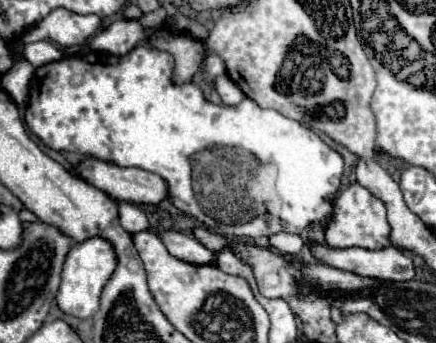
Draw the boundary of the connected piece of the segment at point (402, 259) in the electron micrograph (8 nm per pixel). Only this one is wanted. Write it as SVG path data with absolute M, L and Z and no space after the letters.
M311 244L311 252L321 262L359 276L377 280L395 280L395 282L415 278L411 258L403 250L393 246L385 250L361 250L361 248L333 250L329 246Z

